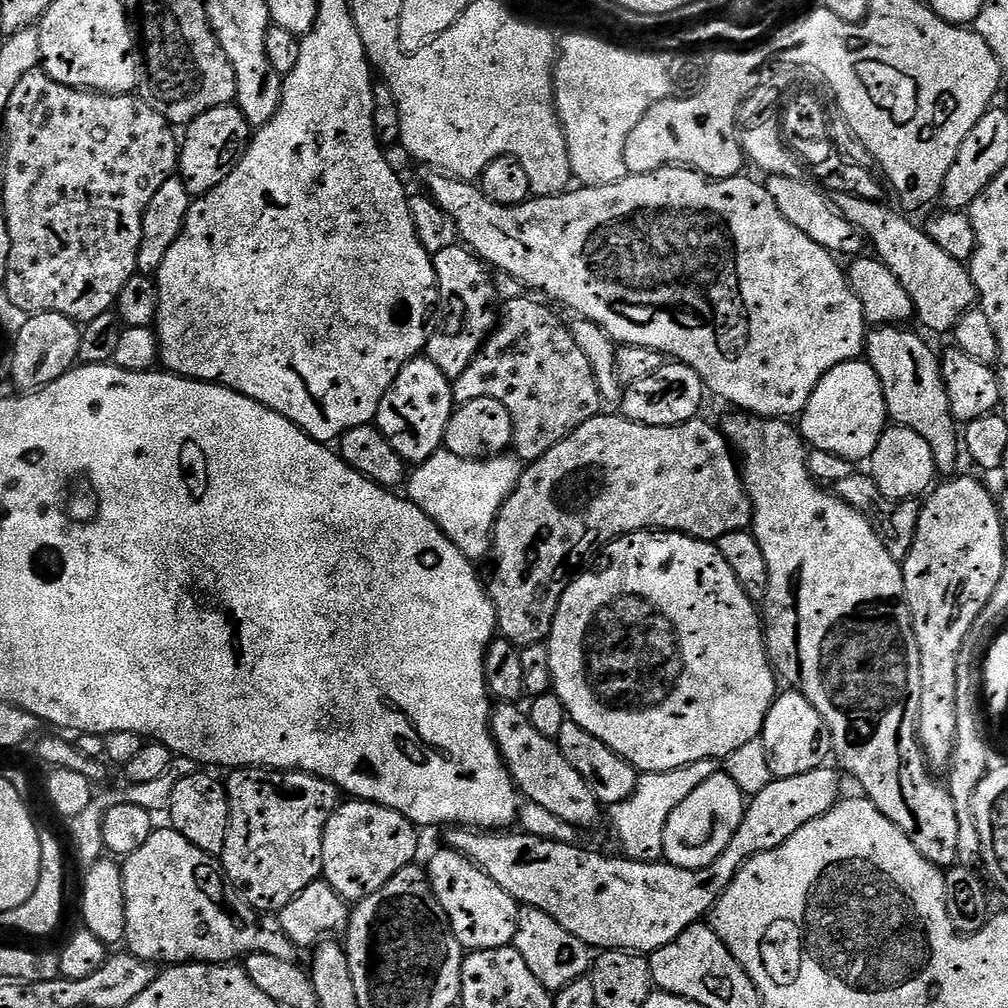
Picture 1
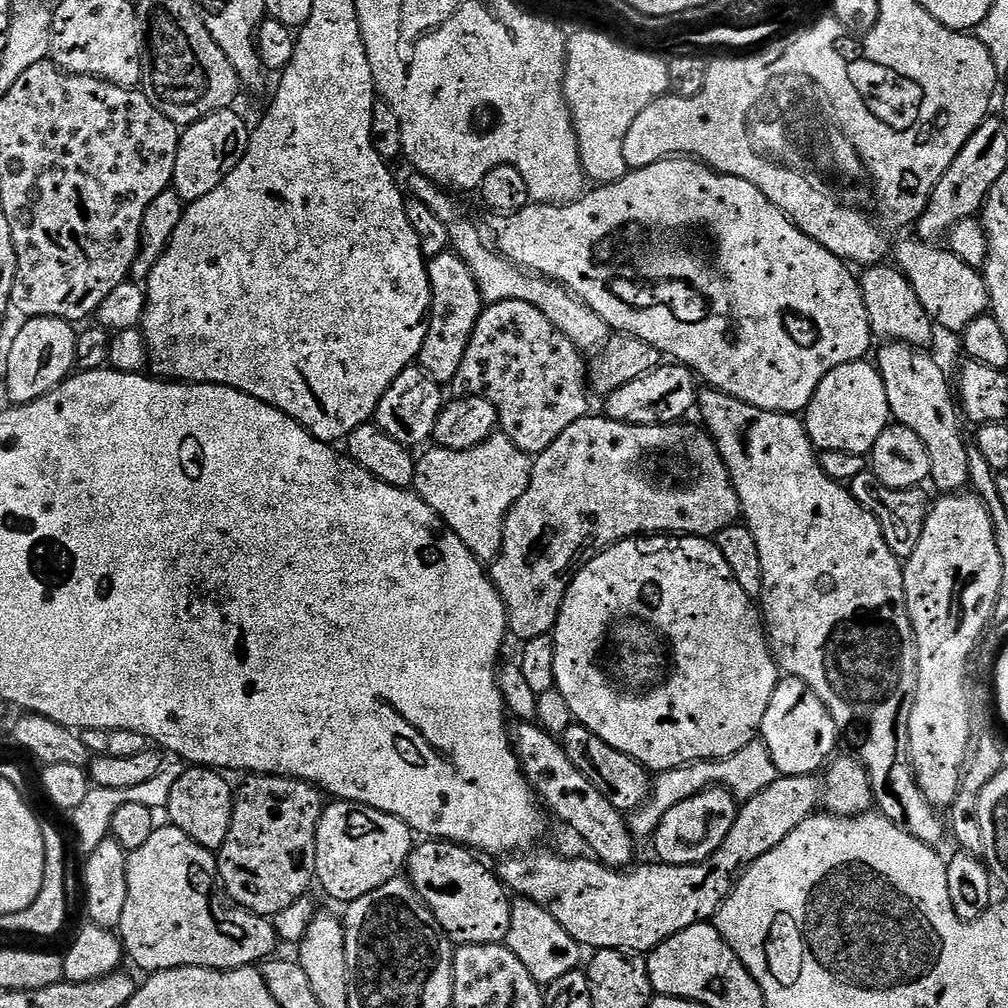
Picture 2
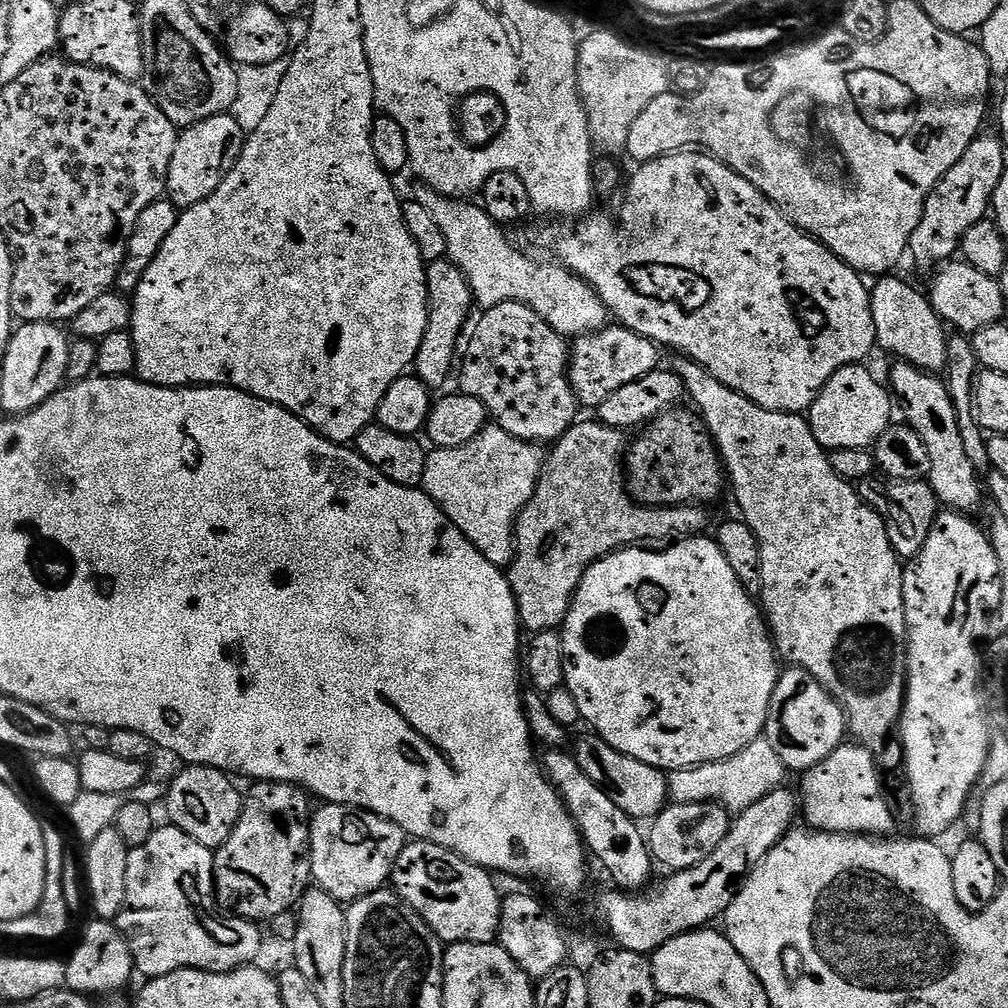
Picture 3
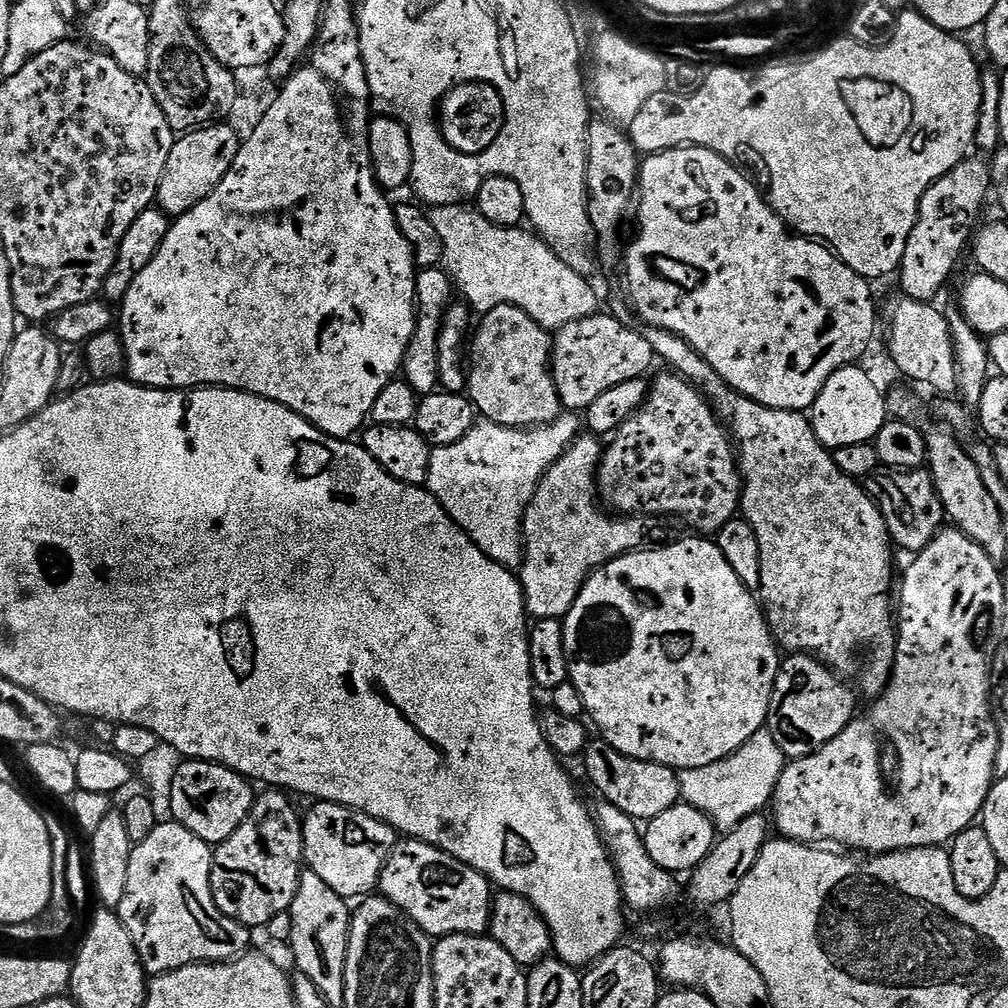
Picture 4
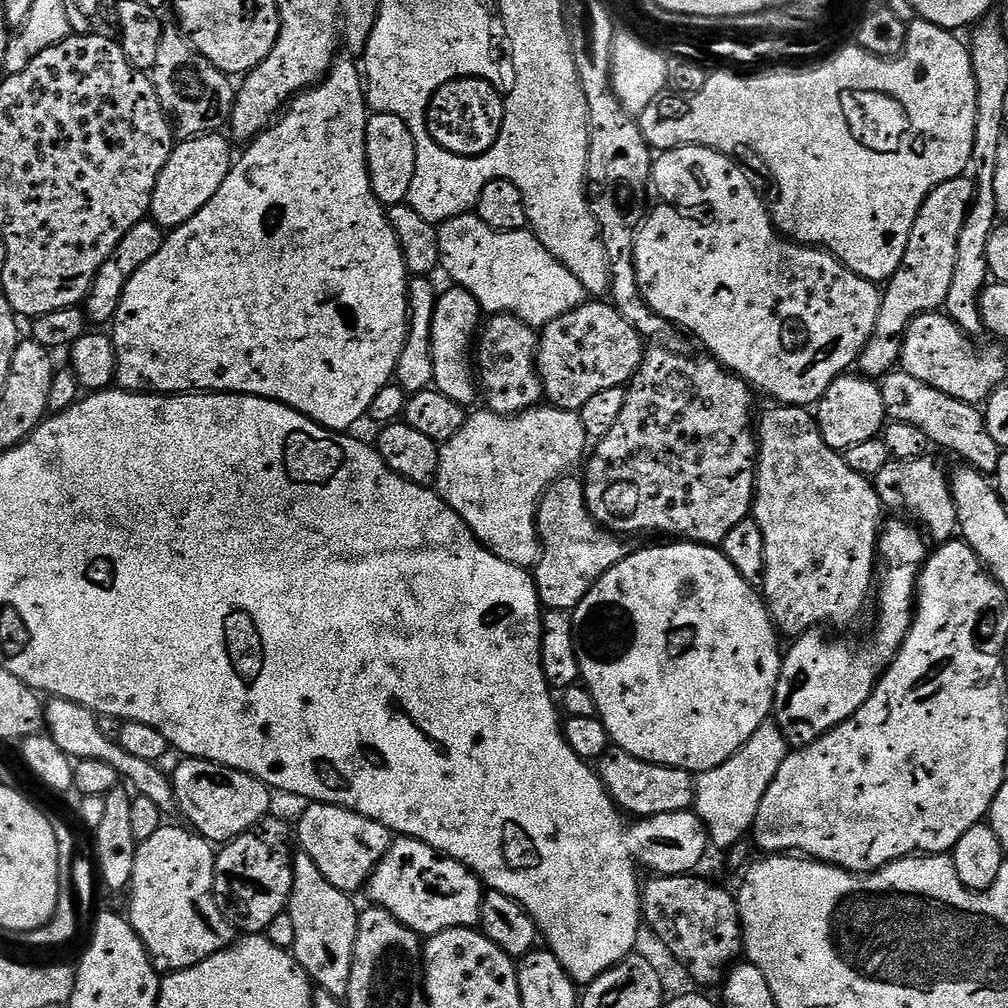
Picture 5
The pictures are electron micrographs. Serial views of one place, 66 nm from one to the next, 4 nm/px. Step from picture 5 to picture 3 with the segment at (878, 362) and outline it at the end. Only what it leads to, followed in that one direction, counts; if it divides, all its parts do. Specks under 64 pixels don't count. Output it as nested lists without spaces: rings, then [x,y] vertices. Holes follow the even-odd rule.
[[[996,134],[984,135],[977,135],[966,154],[962,154],[962,158],[950,166],[948,173],[926,198],[924,213],[918,226],[914,226],[914,234],[908,243],[908,252],[920,268],[932,270],[941,262],[951,261],[955,257],[952,255],[960,252],[960,243],[966,230],[989,215],[992,195],[994,190],[998,190],[998,182],[1006,171],[1005,141]]]

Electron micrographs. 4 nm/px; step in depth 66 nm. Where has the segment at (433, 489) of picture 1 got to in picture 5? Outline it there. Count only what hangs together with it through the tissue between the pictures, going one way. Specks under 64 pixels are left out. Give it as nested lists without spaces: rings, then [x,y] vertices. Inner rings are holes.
[[[537,406],[516,416],[499,416],[496,412],[481,410],[473,416],[471,413],[462,430],[441,447],[434,488],[495,556],[519,568],[532,570],[540,560],[540,531],[536,529],[540,499],[555,480],[569,475],[575,469],[572,467],[585,459],[584,447],[589,444],[579,412]]]

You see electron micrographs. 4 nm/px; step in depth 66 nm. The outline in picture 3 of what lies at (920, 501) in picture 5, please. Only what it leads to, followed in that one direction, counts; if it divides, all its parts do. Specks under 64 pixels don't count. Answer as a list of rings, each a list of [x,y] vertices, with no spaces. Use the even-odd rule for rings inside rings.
[[[873,474],[859,481],[858,491],[863,500],[882,518],[897,556],[916,557],[923,550],[926,538],[942,508],[927,479],[890,480],[883,475]]]

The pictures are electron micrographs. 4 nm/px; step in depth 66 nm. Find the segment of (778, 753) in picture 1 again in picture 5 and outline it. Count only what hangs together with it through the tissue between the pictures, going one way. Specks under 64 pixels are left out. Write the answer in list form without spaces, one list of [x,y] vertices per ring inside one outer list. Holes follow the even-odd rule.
[[[892,520],[889,524],[887,521],[881,527],[880,540],[876,543],[876,633],[869,640],[831,640],[823,636],[823,631],[813,630],[795,637],[791,641],[792,649],[783,653],[776,687],[774,721],[781,734],[792,743],[793,749],[810,746],[830,729],[850,719],[864,705],[866,698],[870,698],[876,683],[900,653],[912,628],[916,582],[930,555],[921,529],[916,526],[911,528],[907,524],[909,521],[904,520]]]

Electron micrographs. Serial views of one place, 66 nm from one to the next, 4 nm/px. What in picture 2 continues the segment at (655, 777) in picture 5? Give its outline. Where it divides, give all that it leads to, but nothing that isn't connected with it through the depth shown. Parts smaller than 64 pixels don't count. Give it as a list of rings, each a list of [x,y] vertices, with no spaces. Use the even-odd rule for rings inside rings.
[[[575,722],[570,726],[570,730],[566,730],[562,743],[566,750],[566,758],[570,758],[570,762],[574,762],[574,766],[582,770],[582,774],[586,774],[586,778],[590,778],[591,784],[610,801],[610,806],[622,813],[631,814],[648,801],[654,780],[649,769],[643,764],[614,750],[614,746],[602,742],[598,734]]]

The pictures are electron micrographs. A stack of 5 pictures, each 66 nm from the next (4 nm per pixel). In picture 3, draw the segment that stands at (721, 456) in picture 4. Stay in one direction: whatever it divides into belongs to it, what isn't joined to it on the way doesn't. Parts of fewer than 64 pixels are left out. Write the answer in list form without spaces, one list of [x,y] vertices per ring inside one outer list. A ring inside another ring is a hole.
[[[669,410],[649,420],[639,429],[640,437],[627,445],[622,460],[626,487],[637,504],[708,506],[711,500],[726,492],[726,469],[712,435],[706,431],[699,415],[680,411]]]

